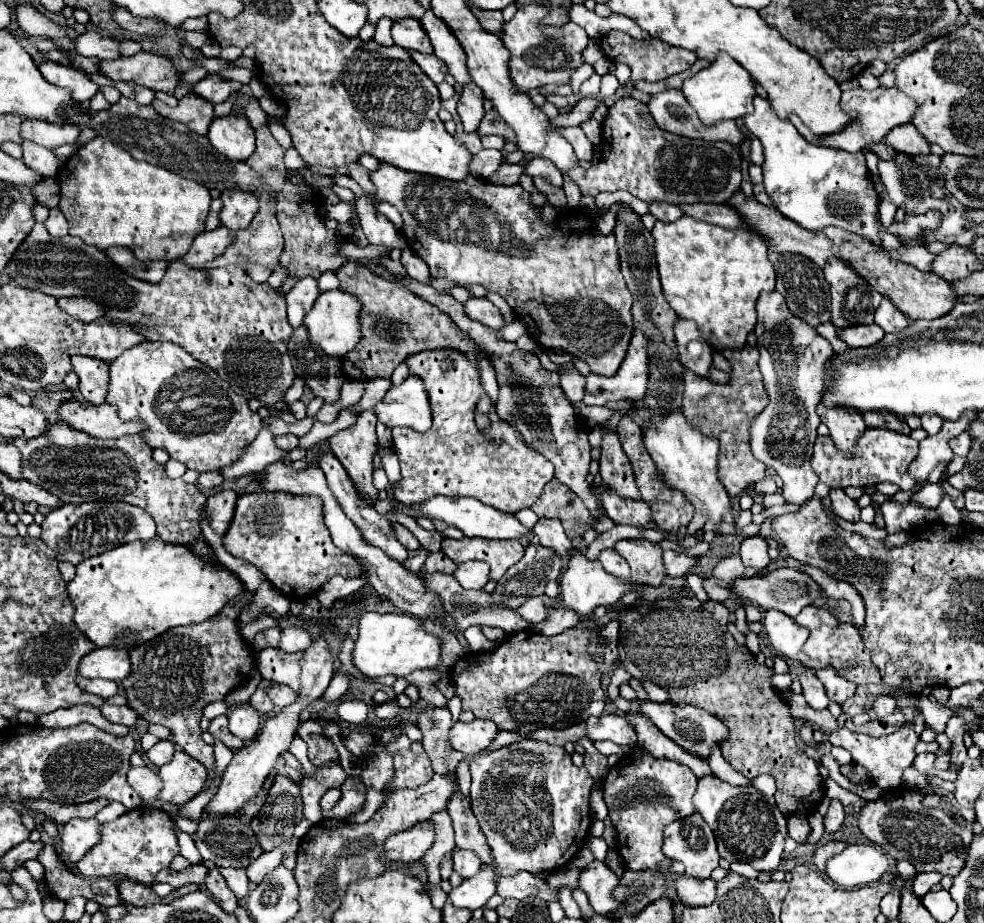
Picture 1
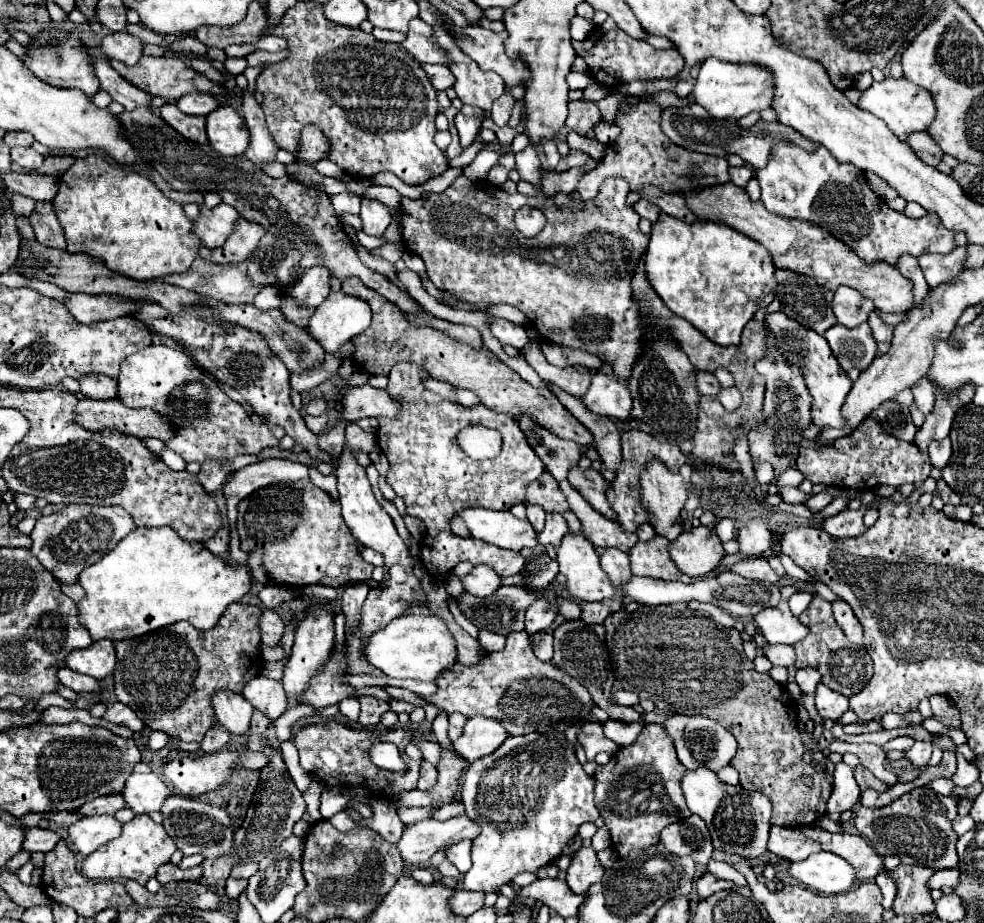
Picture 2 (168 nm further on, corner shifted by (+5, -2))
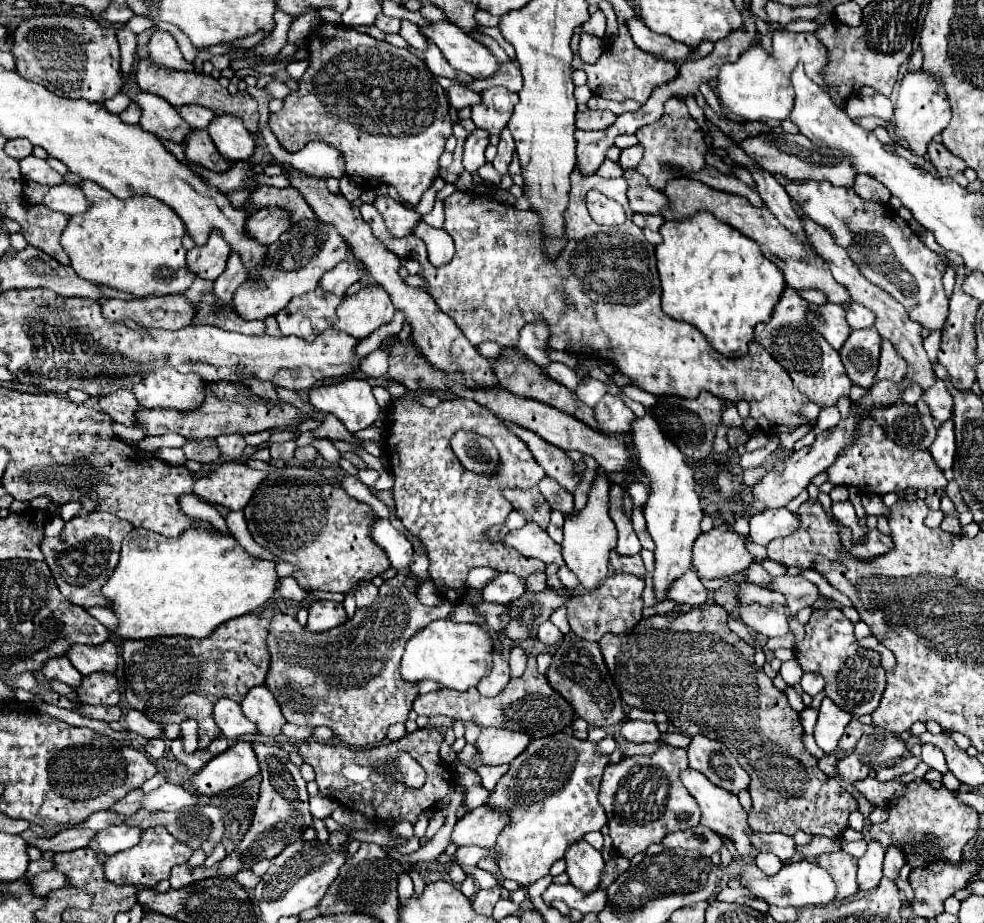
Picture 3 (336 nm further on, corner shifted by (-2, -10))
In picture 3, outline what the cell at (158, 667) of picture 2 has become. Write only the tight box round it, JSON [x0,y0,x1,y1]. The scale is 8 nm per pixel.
[122,614,270,748]

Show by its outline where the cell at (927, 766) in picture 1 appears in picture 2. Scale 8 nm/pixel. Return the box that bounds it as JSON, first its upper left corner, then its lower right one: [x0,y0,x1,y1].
[905,742,933,768]

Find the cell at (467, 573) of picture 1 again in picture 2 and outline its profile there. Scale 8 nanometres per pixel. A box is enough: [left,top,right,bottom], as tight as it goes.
[461,566,501,596]

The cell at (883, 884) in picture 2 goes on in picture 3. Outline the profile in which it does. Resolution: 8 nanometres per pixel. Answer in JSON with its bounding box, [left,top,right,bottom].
[884,848,906,880]

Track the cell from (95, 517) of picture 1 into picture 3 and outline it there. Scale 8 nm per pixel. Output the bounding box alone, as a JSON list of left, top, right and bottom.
[42,512,130,606]

